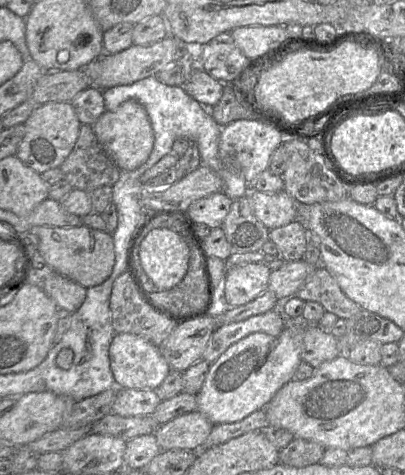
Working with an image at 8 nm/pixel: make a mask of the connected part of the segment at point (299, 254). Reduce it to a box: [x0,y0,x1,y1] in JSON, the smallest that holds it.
[269,220,308,262]

